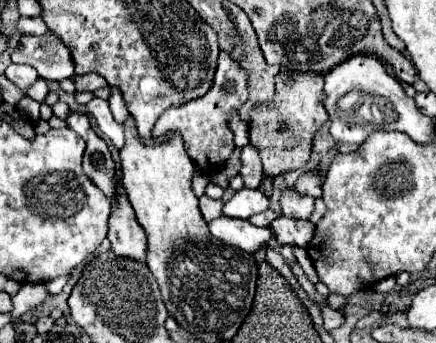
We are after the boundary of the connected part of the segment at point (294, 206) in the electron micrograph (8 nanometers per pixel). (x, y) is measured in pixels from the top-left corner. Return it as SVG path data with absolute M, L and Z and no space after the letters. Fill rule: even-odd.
M284 189L280 193L280 207L282 207L282 215L286 217L308 219L314 209L314 197L296 195L294 189Z

